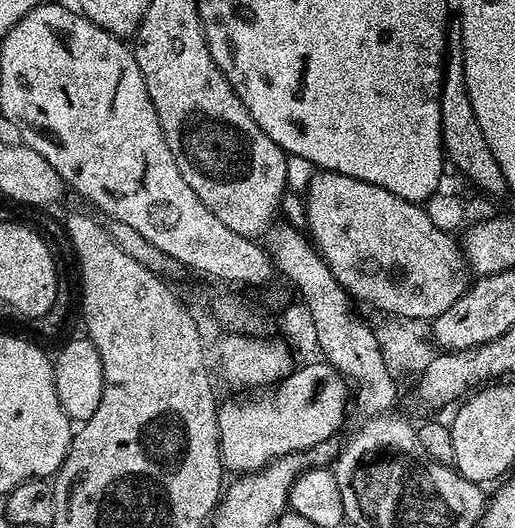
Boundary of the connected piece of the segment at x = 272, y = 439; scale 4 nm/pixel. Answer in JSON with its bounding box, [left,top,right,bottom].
[218,362,348,473]

